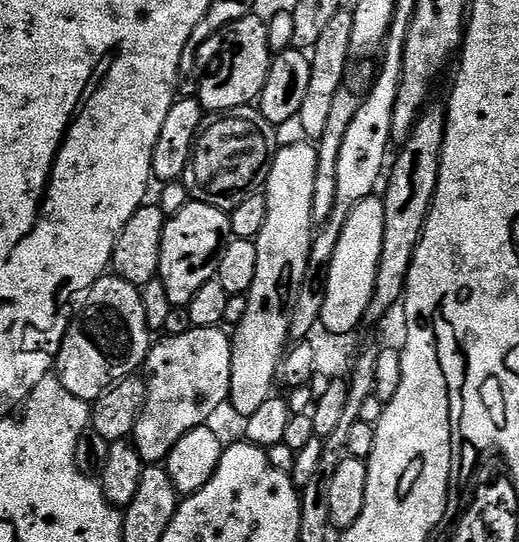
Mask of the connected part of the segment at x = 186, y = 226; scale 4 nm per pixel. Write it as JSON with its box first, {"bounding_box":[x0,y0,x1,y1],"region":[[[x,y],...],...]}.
{"bounding_box":[158,199,232,306],"region":[[[195,199],[182,211],[167,218],[162,231],[158,280],[166,287],[166,299],[172,306],[187,306],[202,283],[213,280],[220,262],[220,252],[232,237],[232,219],[225,210],[210,207]]]}

